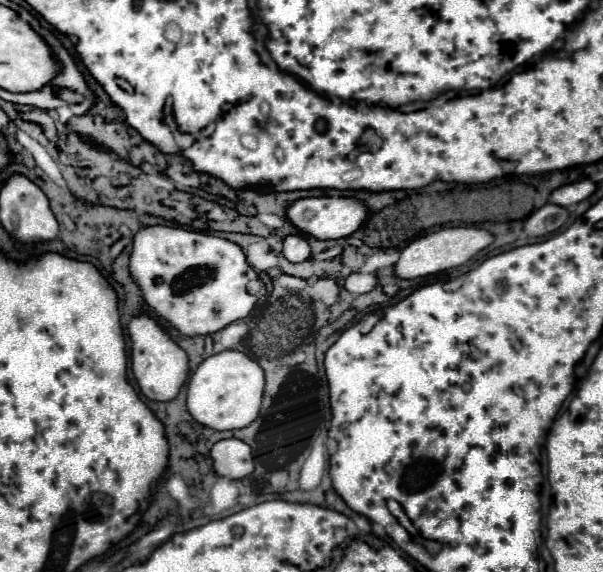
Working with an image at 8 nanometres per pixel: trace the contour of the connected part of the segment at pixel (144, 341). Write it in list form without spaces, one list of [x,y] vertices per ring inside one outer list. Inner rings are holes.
[[[138,314],[128,324],[132,340],[132,370],[140,384],[140,390],[150,400],[172,400],[188,378],[188,354],[172,340],[168,330],[150,314]]]

